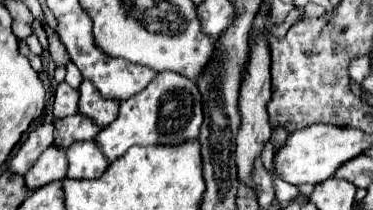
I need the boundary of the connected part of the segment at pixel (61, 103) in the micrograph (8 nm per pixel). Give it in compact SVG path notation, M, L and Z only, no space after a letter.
M61 82L55 92L55 104L53 104L55 118L65 118L77 114L77 90L73 90L67 82Z

